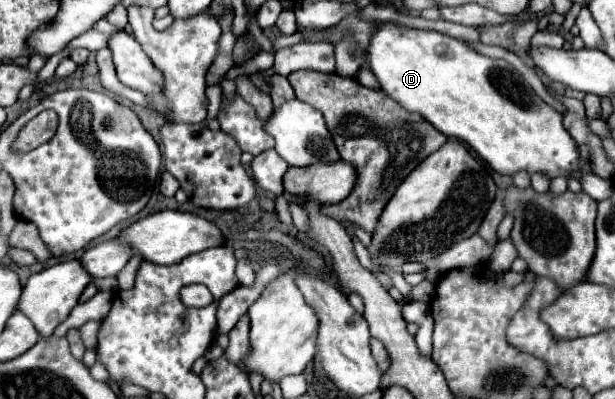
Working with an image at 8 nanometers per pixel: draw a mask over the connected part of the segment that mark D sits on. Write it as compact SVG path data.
M384 22L376 28L376 32L370 36L370 44L368 44L368 64L370 64L370 70L374 72L380 88L392 98L396 100L402 108L406 108L408 112L418 112L424 120L428 120L436 130L440 130L442 134L446 134L448 138L458 138L466 144L470 144L476 154L486 160L498 174L504 174L504 176L514 176L518 170L528 170L530 174L534 172L544 172L548 174L550 178L556 178L556 176L572 176L576 166L578 166L578 146L576 142L572 140L572 136L566 132L566 128L562 126L562 116L550 108L540 96L534 94L534 90L530 88L530 84L514 70L514 66L510 66L506 60L492 60L480 52L476 52L474 48L470 48L464 40L458 40L458 38L452 38L452 36L446 36L446 34L440 34L440 32L434 32L434 30L418 30L418 28L408 28L408 26L400 26L396 22Z

